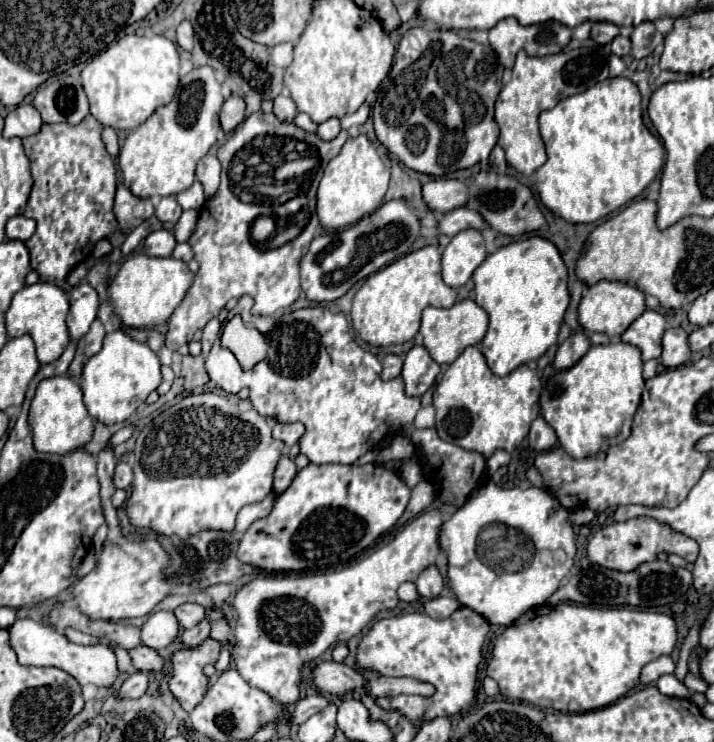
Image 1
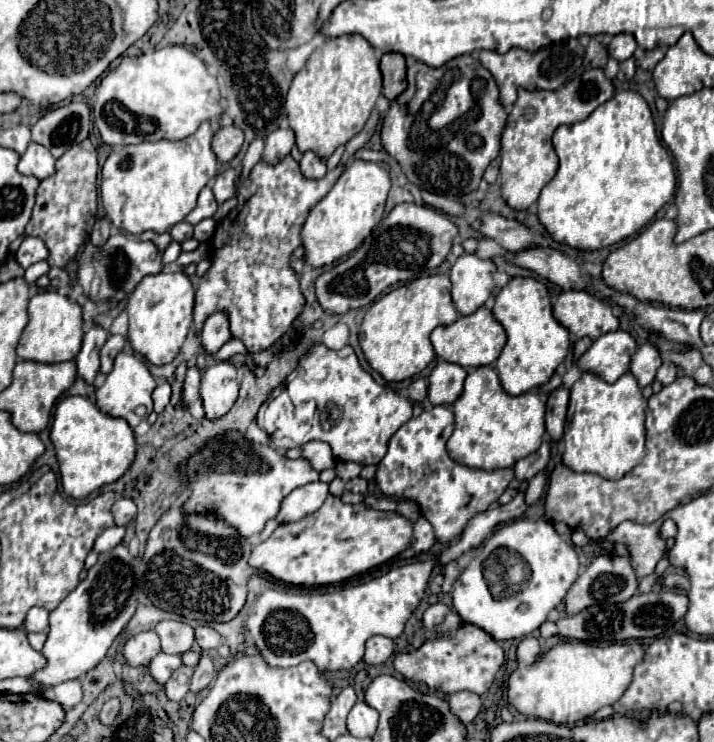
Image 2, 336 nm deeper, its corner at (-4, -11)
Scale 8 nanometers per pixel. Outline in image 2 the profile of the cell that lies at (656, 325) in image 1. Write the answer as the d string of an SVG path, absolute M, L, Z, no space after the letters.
M610 331L594 341L594 345L576 363L582 371L600 375L606 383L614 383L628 373L628 363L636 353L638 343L628 331Z

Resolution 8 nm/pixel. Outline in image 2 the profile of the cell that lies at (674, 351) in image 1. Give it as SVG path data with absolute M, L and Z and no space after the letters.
M644 343L632 357L630 363L630 373L636 377L640 387L652 385L656 379L656 371L662 365L662 357L658 353L658 349L652 343Z

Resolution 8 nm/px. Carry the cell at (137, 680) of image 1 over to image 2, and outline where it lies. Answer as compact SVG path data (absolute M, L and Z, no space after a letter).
M160 653L160 655L156 655L156 657L150 661L148 671L150 671L150 675L152 675L152 679L154 679L156 683L164 685L164 683L170 679L172 671L176 671L180 665L182 665L180 655L166 655L166 653Z

